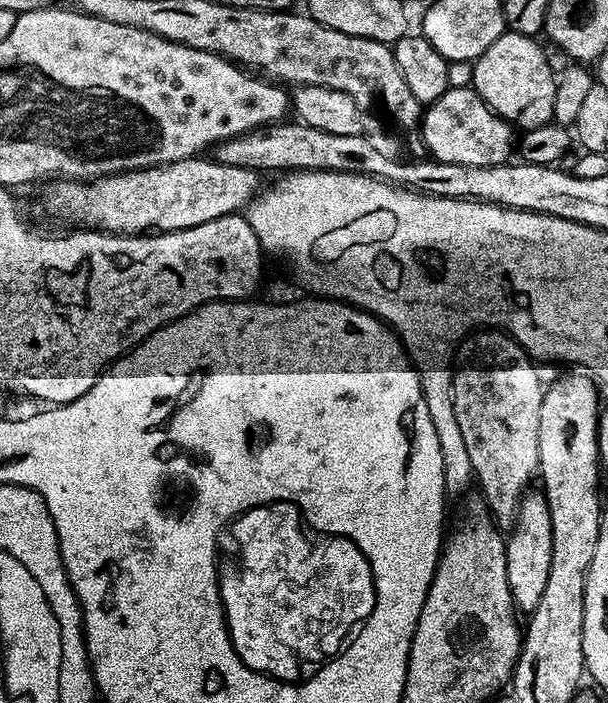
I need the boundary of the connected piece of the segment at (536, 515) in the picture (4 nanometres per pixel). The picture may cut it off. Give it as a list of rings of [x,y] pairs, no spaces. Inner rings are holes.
[[[529,490],[516,507],[512,537],[506,540],[508,561],[506,574],[510,582],[512,603],[521,613],[531,614],[538,602],[542,602],[542,590],[546,590],[546,578],[550,578],[550,558],[552,557],[552,527],[550,510],[543,491]]]

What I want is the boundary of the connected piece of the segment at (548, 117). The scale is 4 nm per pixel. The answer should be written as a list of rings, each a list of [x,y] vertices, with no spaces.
[[[506,30],[473,63],[471,87],[503,120],[520,130],[540,127],[552,120],[558,76],[555,71],[552,73],[540,42]]]

